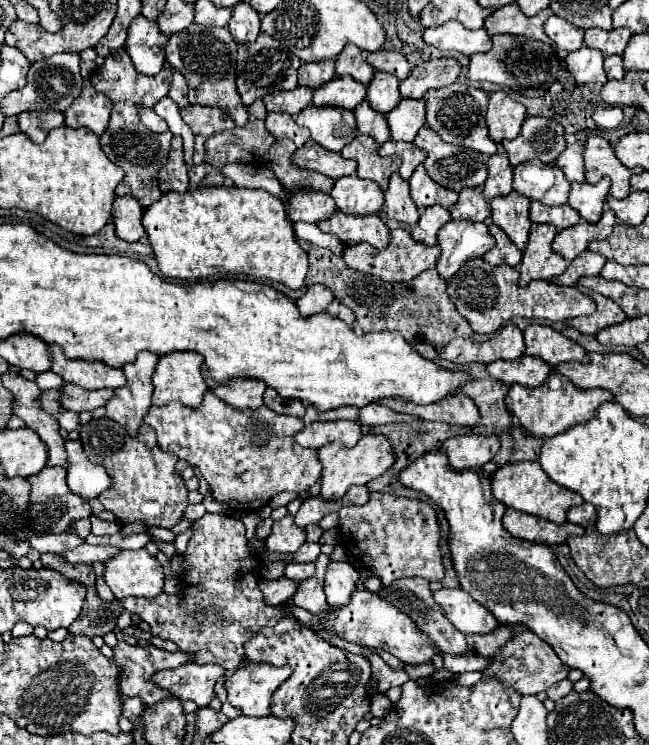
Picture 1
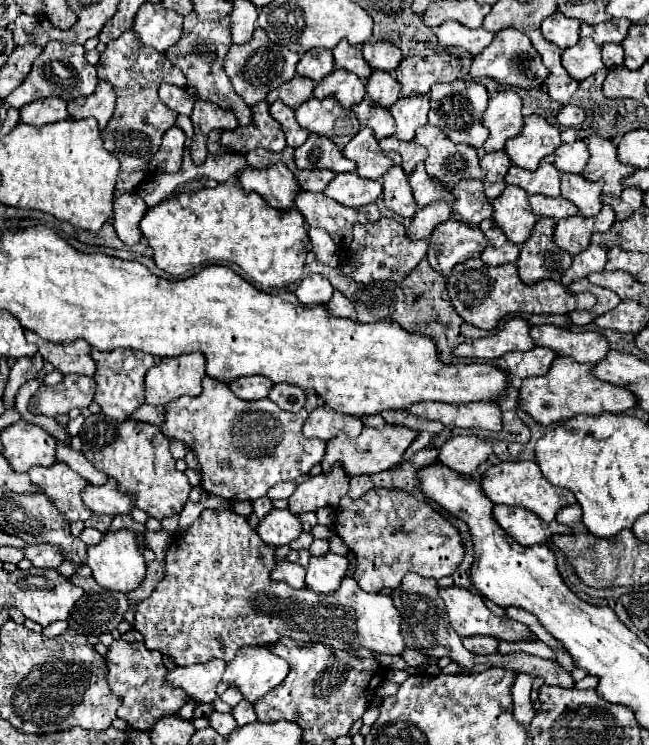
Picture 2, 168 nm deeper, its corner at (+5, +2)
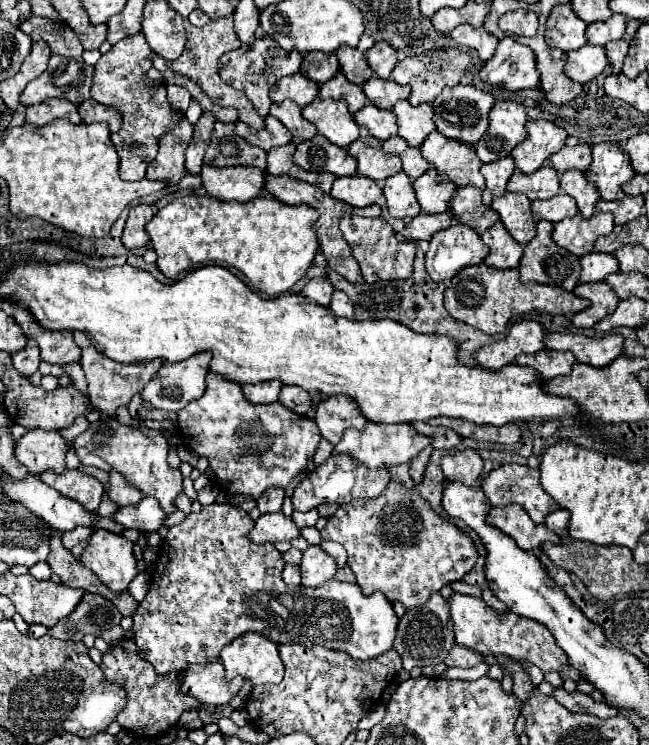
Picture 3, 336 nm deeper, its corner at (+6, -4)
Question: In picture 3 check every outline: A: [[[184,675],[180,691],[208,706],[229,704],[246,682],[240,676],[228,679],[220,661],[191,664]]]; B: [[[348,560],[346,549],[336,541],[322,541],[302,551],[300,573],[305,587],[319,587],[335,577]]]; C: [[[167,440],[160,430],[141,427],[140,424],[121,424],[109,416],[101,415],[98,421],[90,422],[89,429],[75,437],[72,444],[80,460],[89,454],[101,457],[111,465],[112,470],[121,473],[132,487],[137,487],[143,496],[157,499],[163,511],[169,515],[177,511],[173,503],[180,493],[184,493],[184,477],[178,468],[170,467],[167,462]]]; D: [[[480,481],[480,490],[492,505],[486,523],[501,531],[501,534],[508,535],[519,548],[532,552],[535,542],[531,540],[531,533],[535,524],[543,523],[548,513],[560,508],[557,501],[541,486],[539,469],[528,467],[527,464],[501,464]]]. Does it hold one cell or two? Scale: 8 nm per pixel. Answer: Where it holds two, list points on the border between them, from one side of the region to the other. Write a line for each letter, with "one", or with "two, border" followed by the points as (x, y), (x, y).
A: one
B: two, border (319, 546), (332, 558), (337, 569)
C: one
D: two, border (492, 507), (516, 503), (536, 523)

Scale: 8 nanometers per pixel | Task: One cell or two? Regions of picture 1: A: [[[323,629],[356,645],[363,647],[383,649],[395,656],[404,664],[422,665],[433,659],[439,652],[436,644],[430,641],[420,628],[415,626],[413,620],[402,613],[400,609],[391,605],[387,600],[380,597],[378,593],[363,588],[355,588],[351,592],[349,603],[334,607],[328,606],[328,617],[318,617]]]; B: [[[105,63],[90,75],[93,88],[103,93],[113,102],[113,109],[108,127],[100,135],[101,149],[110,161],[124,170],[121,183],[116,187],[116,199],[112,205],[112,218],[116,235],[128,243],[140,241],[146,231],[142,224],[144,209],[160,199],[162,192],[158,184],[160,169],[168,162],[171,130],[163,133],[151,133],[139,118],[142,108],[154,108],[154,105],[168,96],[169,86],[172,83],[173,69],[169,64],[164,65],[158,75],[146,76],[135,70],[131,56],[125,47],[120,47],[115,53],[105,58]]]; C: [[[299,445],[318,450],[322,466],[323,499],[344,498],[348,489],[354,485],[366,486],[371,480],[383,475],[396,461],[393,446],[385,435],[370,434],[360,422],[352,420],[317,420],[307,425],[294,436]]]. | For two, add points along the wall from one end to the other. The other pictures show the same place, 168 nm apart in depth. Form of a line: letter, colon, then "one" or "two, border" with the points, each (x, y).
A: one
B: two, border (116, 196), (130, 195), (144, 208)
C: two, border (365, 431), (353, 446), (347, 446), (339, 441), (334, 441), (317, 449)

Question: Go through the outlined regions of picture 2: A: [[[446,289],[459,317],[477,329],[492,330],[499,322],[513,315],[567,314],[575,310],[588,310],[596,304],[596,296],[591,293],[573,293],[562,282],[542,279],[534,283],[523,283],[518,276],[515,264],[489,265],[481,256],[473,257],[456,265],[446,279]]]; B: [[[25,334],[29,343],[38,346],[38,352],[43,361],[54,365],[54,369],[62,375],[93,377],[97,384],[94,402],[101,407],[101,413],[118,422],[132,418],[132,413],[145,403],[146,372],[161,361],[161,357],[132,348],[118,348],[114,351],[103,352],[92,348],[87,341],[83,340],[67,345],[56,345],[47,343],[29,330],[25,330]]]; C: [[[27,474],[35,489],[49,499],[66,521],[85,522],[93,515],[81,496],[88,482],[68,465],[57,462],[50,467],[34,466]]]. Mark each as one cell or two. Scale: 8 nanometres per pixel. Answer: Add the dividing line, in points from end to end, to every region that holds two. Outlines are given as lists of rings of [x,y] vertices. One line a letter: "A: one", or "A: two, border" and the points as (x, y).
A: one
B: two, border (93, 348), (90, 351), (90, 355), (96, 367), (94, 377)
C: one

